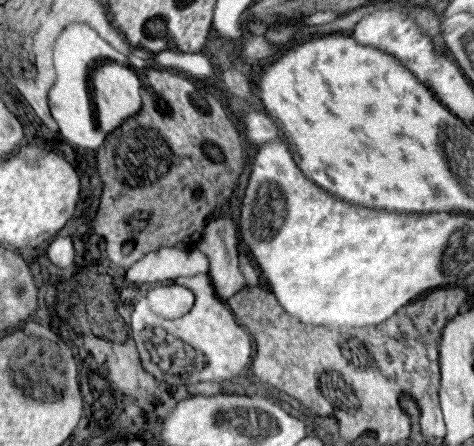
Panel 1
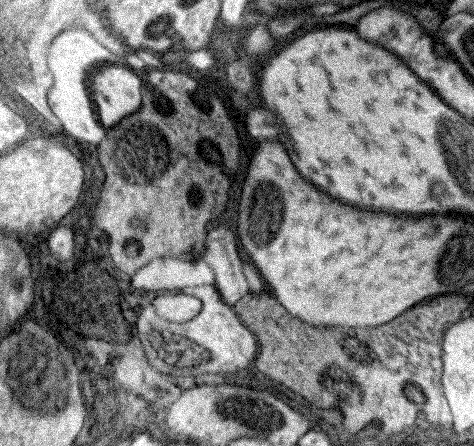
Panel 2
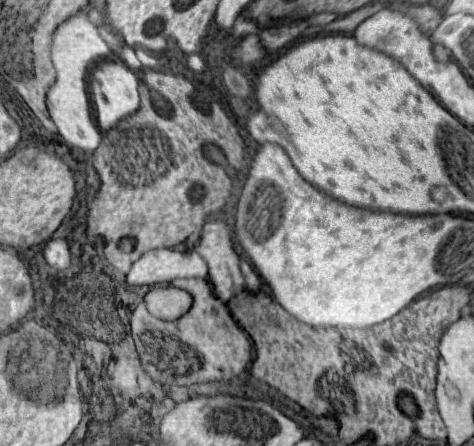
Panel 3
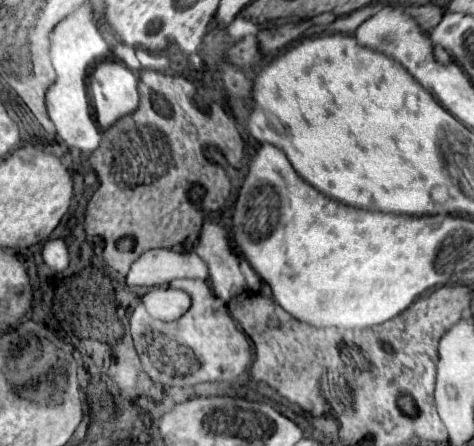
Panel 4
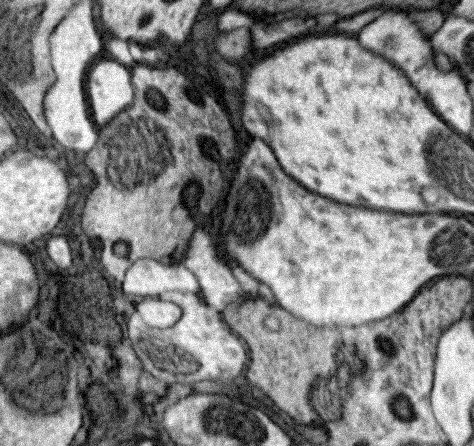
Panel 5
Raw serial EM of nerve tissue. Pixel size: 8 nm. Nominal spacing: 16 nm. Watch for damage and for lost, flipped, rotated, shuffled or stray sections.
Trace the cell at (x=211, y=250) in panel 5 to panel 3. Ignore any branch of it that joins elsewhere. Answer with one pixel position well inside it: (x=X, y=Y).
(x=215, y=246)

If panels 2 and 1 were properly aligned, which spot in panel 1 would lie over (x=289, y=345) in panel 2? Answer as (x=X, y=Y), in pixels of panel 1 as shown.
(x=286, y=348)

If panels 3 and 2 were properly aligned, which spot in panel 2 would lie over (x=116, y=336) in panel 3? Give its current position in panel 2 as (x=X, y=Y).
(x=121, y=337)

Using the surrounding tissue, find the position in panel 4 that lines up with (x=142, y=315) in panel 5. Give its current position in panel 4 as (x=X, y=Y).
(x=147, y=308)

